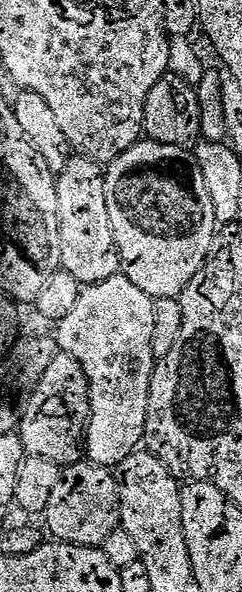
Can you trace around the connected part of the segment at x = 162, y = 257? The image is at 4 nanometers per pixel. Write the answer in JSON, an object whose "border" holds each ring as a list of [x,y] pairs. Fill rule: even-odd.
{"border":[[[141,140],[112,161],[104,176],[121,271],[130,284],[142,288],[153,300],[179,299],[218,242],[212,199],[203,185],[197,184],[195,166],[191,149]]]}

